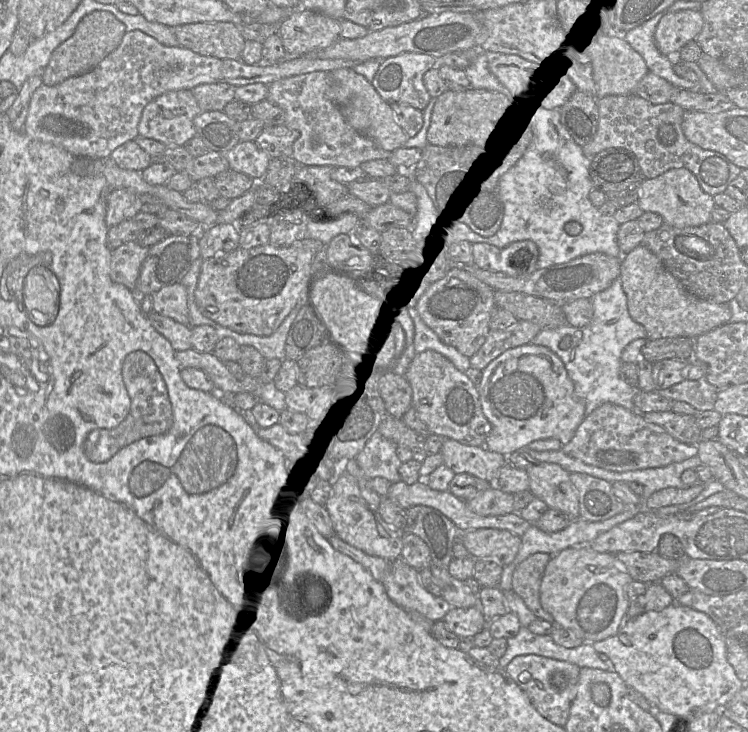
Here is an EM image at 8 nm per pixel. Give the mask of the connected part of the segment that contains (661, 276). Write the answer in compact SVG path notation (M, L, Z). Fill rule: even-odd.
M641 244L622 255L619 280L626 294L629 315L645 328L648 340L696 338L730 321L728 303L713 303L689 294L659 258Z

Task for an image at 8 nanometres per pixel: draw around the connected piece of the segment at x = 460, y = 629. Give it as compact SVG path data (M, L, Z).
M479 605L469 608L450 608L442 621L459 639L471 639L487 625Z

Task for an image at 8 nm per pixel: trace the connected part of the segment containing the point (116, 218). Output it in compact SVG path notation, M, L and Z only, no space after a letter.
M119 188L111 191L107 198L105 222L108 228L128 219L133 219L140 212L140 195Z

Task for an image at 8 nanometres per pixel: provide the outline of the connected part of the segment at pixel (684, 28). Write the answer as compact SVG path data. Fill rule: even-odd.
M685 9L668 13L656 27L656 47L663 55L677 55L686 43L696 40L702 28L703 16L700 10Z

